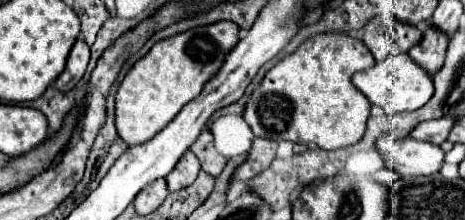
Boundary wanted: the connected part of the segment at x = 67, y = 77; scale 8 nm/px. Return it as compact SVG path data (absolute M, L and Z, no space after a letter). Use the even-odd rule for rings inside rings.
M78 38L74 48L68 54L68 62L66 62L64 72L56 80L56 88L60 92L70 92L78 84L78 80L84 76L88 60L90 60L90 48L84 40Z

